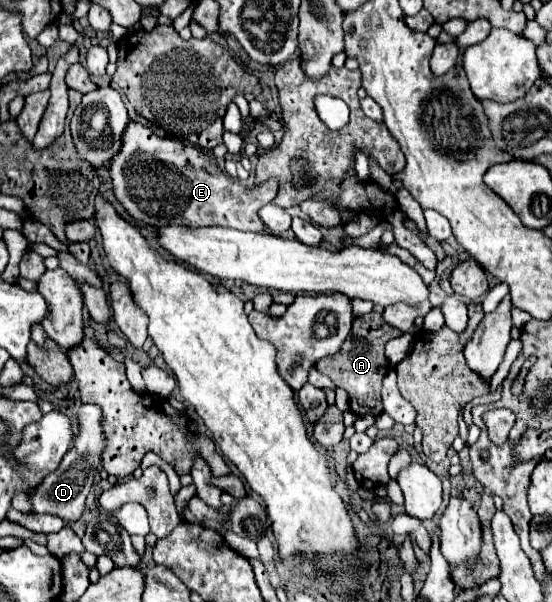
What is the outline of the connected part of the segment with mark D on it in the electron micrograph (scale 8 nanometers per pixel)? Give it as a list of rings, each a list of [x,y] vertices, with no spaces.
[[[83,404],[79,414],[79,436],[75,438],[73,448],[63,456],[59,468],[51,472],[35,490],[29,492],[29,514],[53,514],[63,518],[67,524],[77,522],[85,510],[85,498],[91,492],[95,470],[101,462],[101,452],[105,446],[105,438],[101,434],[101,408],[97,404]]]

